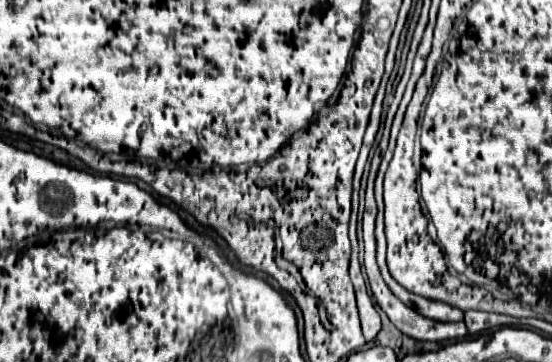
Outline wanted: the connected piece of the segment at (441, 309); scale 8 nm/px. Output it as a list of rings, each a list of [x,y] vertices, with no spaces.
[[[377,260],[377,264],[379,264],[379,268],[381,268],[381,272],[383,272],[383,278],[387,280],[387,286],[391,288],[391,292],[393,292],[399,300],[403,300],[409,308],[415,308],[419,314],[423,314],[423,316],[427,316],[427,318],[441,320],[441,322],[459,322],[459,320],[463,320],[463,312],[461,312],[459,308],[449,306],[449,304],[445,304],[445,302],[427,300],[427,298],[423,298],[423,296],[411,294],[409,290],[405,290],[403,286],[399,286],[399,284],[391,278],[385,260]]]

